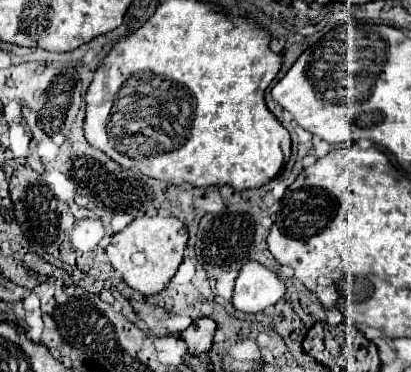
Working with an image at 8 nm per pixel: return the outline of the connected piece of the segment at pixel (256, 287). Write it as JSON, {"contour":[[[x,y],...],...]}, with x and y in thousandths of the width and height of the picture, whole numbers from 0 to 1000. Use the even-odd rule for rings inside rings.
{"contour":[[[603,704],[584,720],[574,747],[564,823],[594,844],[628,844],[667,823],[691,785],[691,758],[662,726],[642,720],[633,704]]]}

